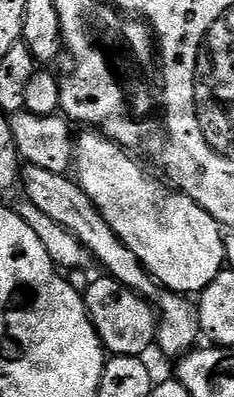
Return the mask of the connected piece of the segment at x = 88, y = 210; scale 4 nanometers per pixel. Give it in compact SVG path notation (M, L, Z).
M26 163L22 167L19 184L22 189L25 187L24 199L28 203L43 210L43 214L47 214L51 222L59 222L63 230L76 236L77 240L88 249L92 259L96 263L98 260L105 267L102 269L114 280L118 280L122 286L131 289L132 292L138 292L153 305L159 317L155 344L158 349L161 347L163 355L180 358L198 343L197 336L202 335L202 330L201 319L197 316L197 304L189 301L192 299L188 295L162 288L150 276L149 271L139 262L139 258L135 258L129 247L113 233L111 226L107 226L103 214L99 214L95 202L87 198L87 194L76 179L59 172L43 170L43 166Z

